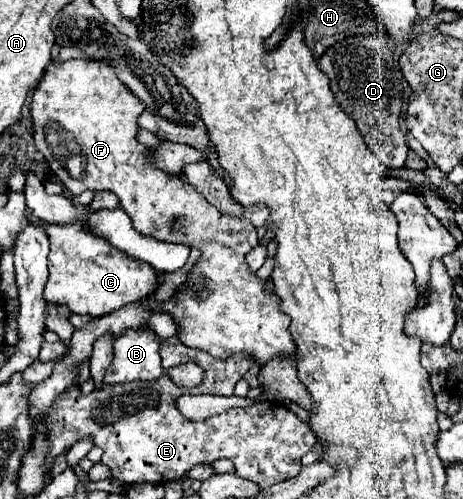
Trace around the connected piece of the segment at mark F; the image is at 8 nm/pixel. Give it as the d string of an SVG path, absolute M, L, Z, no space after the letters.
M74 58L50 62L32 94L32 140L50 170L74 196L84 190L110 190L118 196L120 208L130 216L134 230L140 234L200 248L202 256L190 272L198 292L192 296L184 288L178 302L168 300L166 304L142 300L76 330L68 342L66 356L54 366L52 376L40 382L32 392L34 418L50 408L58 394L74 386L76 364L90 358L96 338L108 332L118 336L126 328L146 326L152 310L170 312L180 330L178 338L186 346L204 350L214 358L228 360L234 354L244 354L258 368L264 368L278 356L300 360L296 342L288 330L290 316L280 310L280 298L268 292L268 280L258 278L246 264L246 254L256 246L256 230L250 228L246 220L220 214L202 194L194 192L184 178L146 164L144 146L136 142L138 116L144 108L146 104L118 78L116 66L104 60Z

